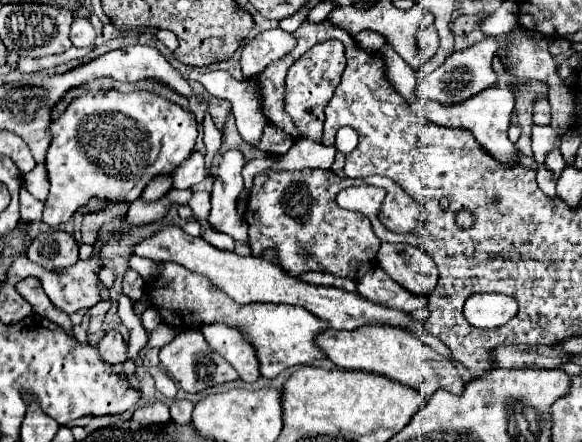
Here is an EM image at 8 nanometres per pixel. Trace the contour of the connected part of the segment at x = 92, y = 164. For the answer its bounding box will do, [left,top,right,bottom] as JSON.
[42,89,198,225]

